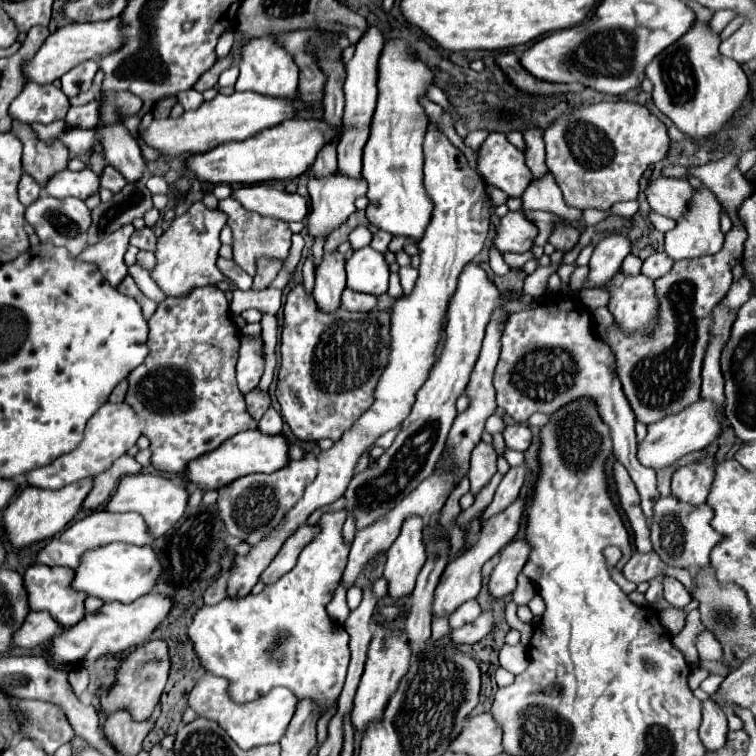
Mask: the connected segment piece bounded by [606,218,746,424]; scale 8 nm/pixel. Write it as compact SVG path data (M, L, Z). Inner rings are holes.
M738 218L738 226L726 234L724 248L718 254L680 260L668 274L656 280L660 322L652 338L624 336L618 326L612 326L606 334L606 342L616 356L622 390L638 422L658 422L700 398L700 372L704 362L704 348L710 340L712 308L726 296L732 284L732 264L740 258L744 240L746 226Z

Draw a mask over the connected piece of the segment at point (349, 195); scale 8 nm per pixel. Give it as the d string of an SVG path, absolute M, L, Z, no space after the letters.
M338 170L328 174L328 176L312 176L312 172L304 172L308 176L308 194L312 198L312 212L308 216L308 232L312 236L328 236L330 232L326 232L324 228L338 228L354 210L354 200L358 196L364 196L366 194L366 182L364 178L350 178L350 176L344 176L340 174Z

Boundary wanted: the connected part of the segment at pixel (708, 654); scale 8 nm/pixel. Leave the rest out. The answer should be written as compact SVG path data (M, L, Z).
M710 632L700 634L698 640L696 640L696 646L698 646L698 652L700 652L702 658L722 660L722 646L720 646L720 642Z

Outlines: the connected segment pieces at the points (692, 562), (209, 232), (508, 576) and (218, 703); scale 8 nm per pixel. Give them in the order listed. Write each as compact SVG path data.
M672 496L660 498L654 506L654 518L652 518L652 546L654 552L660 556L660 560L668 566L686 568L690 572L696 572L698 568L710 566L710 550L720 542L720 534L712 530L710 526L712 510L704 506L688 506Z
M194 202L182 216L174 218L168 230L158 238L158 250L156 250L156 266L150 272L156 284L166 292L166 296L182 296L188 294L196 286L206 286L206 284L218 284L218 282L228 282L232 292L236 286L232 280L228 280L216 266L218 250L220 250L220 232L226 226L228 216L216 208L210 210L206 208L204 202Z
M512 540L508 546L504 546L504 550L500 552L500 562L496 564L488 584L488 590L494 598L502 598L514 592L516 578L528 562L530 550L532 548L526 540Z
M210 674L202 676L200 682L194 686L194 690L190 692L190 708L194 708L204 718L216 720L244 750L260 746L260 744L280 742L280 738L284 736L284 730L288 728L288 722L292 720L292 714L296 712L298 698L292 696L288 688L274 688L258 700L240 704L230 698L228 684L230 682L220 676L210 676Z

